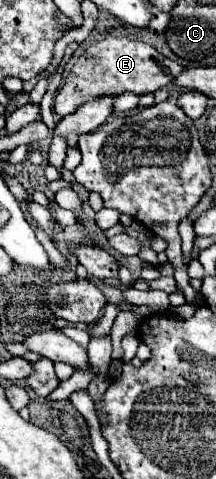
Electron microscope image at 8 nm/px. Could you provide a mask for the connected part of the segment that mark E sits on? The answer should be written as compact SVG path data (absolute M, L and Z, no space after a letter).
M107 37L95 45L91 45L81 57L75 59L73 67L63 79L63 85L57 91L55 97L55 113L61 117L75 113L79 105L83 105L89 97L97 95L121 95L125 91L133 93L147 93L147 91L157 91L165 85L169 85L185 67L179 65L177 61L161 55L155 47L127 39L127 37Z

